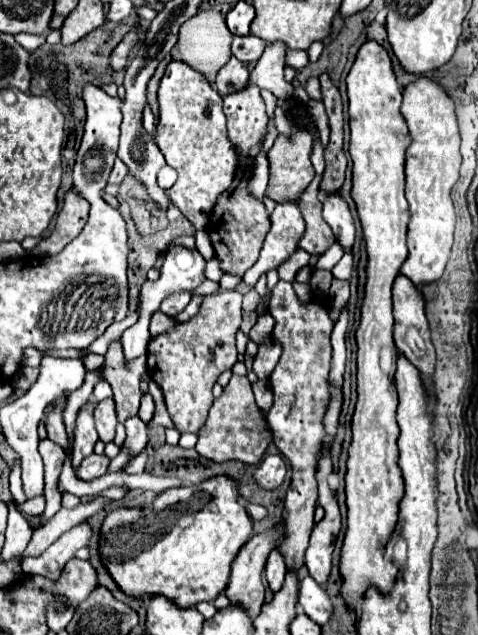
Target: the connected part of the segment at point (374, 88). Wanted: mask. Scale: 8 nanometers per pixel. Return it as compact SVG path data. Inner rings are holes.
M374 39L366 41L358 53L356 61L348 73L348 113L350 116L349 153L354 163L352 169L352 199L356 201L360 223L364 229L364 241L368 251L368 267L366 267L366 297L362 303L360 327L356 331L358 343L358 403L352 417L352 445L348 449L348 473L346 473L346 505L348 505L348 529L342 547L340 573L344 577L342 593L348 599L348 605L356 611L358 601L362 599L368 583L376 585L380 591L390 591L396 579L396 565L384 561L384 545L396 525L398 519L398 501L404 491L402 475L398 469L398 423L396 423L396 387L394 387L394 371L396 371L396 345L392 339L392 283L398 275L408 251L406 251L406 225L408 225L408 201L404 197L404 163L406 149L410 145L408 125L404 123L404 115L400 113L402 105L402 89L396 81L396 73L392 67L390 53Z

